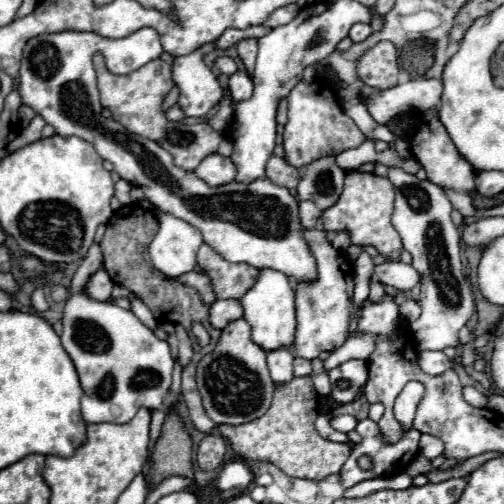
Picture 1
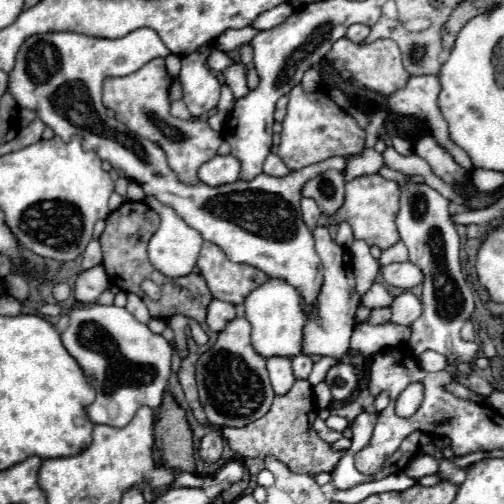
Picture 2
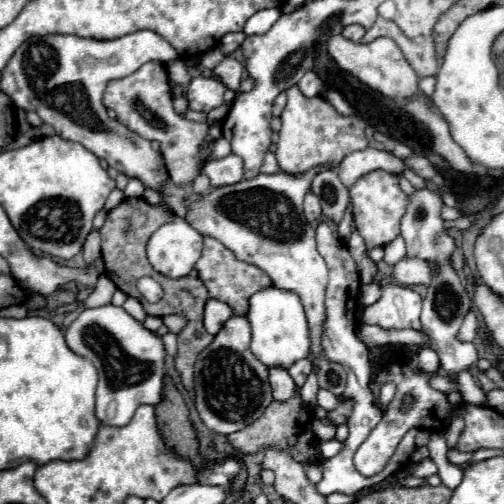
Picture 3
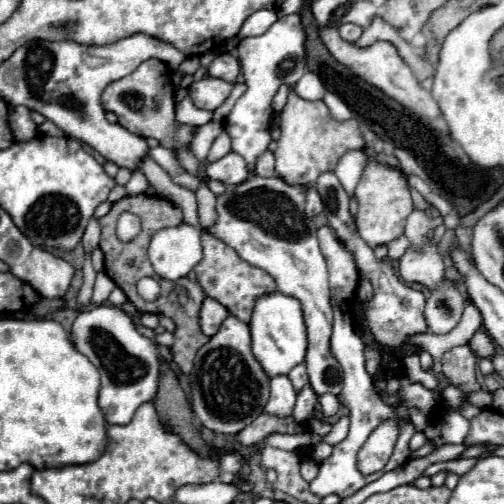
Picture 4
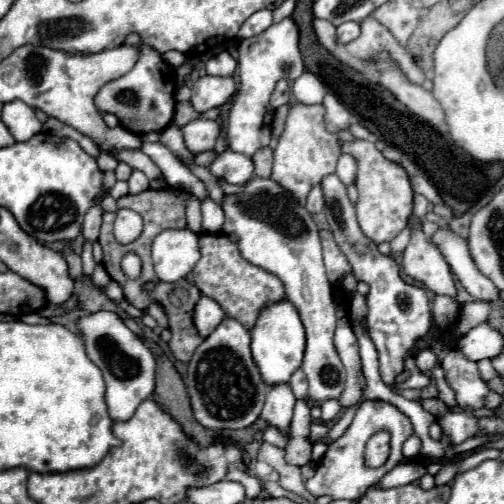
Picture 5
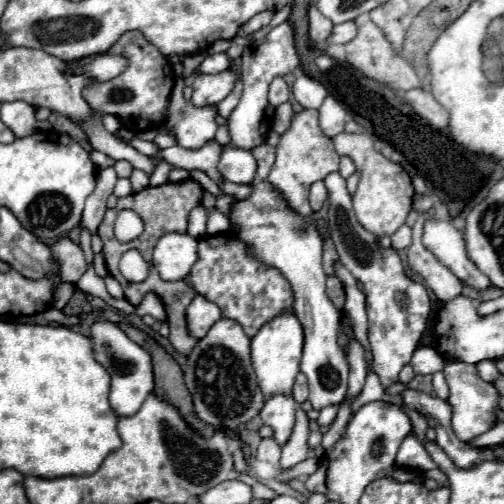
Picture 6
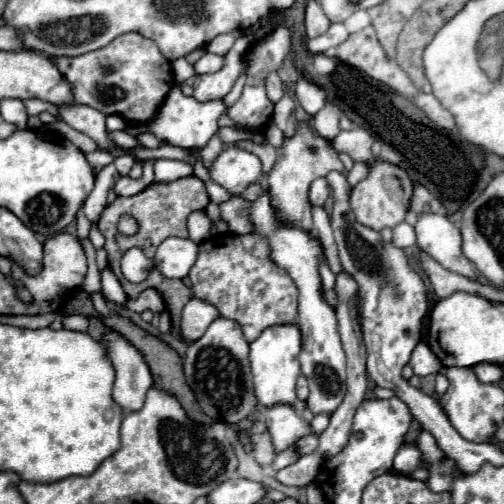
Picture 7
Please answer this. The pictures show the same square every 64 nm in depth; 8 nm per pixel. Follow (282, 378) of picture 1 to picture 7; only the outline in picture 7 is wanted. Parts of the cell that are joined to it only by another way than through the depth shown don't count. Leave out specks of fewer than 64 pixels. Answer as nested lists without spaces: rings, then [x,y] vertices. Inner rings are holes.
[[[286,404],[272,406],[272,408],[266,408],[262,416],[276,452],[290,448],[296,440],[310,434],[308,422],[304,422],[292,406],[286,406]]]

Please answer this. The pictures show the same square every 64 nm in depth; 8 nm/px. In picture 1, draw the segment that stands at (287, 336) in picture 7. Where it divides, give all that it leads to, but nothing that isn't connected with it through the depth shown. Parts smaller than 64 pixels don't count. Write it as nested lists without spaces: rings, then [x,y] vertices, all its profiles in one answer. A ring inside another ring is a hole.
[[[260,270],[260,280],[240,300],[240,304],[244,308],[244,320],[252,326],[252,340],[264,352],[294,346],[294,334],[296,334],[294,296],[296,296],[296,292],[292,290],[290,280],[282,272]]]

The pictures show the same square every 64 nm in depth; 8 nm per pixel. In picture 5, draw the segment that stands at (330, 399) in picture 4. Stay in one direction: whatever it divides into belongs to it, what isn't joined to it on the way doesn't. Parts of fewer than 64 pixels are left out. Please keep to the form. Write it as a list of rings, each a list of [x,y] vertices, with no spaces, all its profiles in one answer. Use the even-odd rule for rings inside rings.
[[[328,400],[328,402],[324,402],[322,406],[322,422],[326,424],[326,422],[330,422],[330,420],[334,420],[336,416],[338,416],[338,412],[340,412],[340,404],[338,404],[338,400]]]

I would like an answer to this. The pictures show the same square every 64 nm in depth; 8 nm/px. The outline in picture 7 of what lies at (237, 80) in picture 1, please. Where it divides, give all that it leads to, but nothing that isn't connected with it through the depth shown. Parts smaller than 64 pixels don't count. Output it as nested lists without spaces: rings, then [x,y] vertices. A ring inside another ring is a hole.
[[[206,52],[204,56],[200,56],[196,62],[194,62],[194,72],[196,74],[210,74],[210,72],[218,72],[224,64],[224,58],[218,56],[218,54],[210,54]]]

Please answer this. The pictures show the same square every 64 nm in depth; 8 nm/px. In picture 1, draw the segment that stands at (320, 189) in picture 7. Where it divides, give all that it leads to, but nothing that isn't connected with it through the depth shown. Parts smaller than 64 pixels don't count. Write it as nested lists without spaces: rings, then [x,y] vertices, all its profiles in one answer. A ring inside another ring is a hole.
[[[310,200],[300,202],[300,220],[302,220],[302,224],[304,224],[306,230],[314,228],[320,216],[322,216],[322,212],[316,208],[314,202],[310,202]]]

